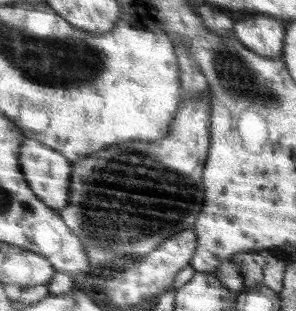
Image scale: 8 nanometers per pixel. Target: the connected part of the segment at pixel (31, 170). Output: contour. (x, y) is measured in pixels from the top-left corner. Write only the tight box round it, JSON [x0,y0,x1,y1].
[21,137,74,210]

